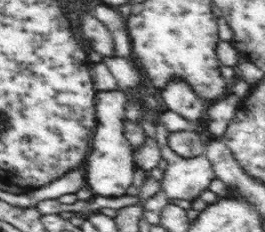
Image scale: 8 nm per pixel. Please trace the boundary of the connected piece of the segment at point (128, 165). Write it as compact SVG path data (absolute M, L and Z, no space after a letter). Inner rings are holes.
M121 90L96 92L97 127L92 138L91 149L87 158L86 181L95 196L117 198L132 191L133 175L137 165L133 160L133 146L127 141L123 132L125 105L129 95Z

